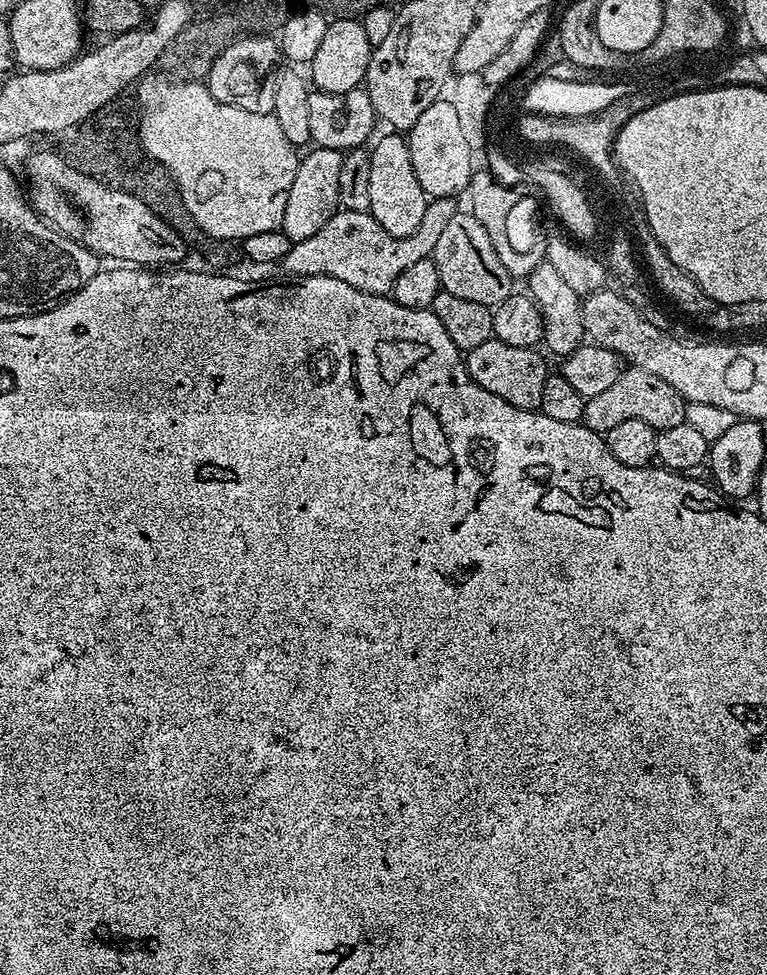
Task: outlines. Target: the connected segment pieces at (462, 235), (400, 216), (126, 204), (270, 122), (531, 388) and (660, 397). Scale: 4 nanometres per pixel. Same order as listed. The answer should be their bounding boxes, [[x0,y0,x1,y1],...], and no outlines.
[[430,210,514,309],[368,134,430,236],[27,152,190,266],[138,80,298,242],[466,338,550,410],[582,367,686,434]]

